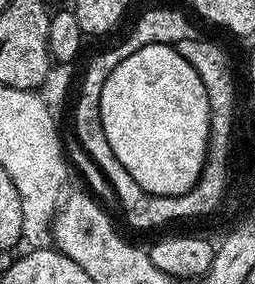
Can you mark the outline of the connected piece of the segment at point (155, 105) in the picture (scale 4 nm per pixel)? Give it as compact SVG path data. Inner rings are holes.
M151 44L120 62L115 72L107 76L107 84L103 84L99 108L103 116L103 132L107 132L107 144L111 144L111 152L119 156L119 164L131 172L131 180L135 180L139 188L159 196L179 196L200 180L201 167L209 152L207 88L203 88L199 72L179 56L177 47Z

